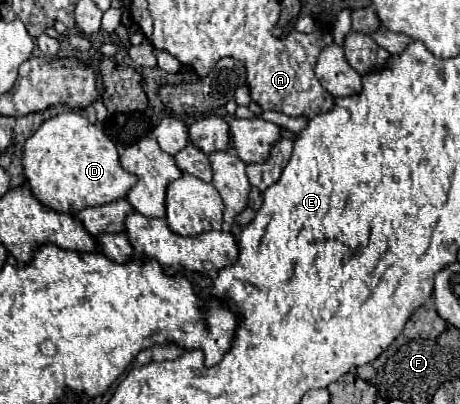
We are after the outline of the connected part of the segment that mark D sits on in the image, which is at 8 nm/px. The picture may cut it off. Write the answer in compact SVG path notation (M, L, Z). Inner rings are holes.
M79 112L57 114L39 126L23 146L23 172L39 202L67 214L125 198L137 182L121 168L115 144Z

